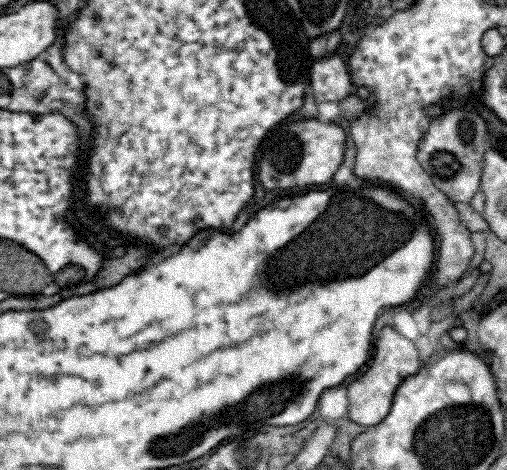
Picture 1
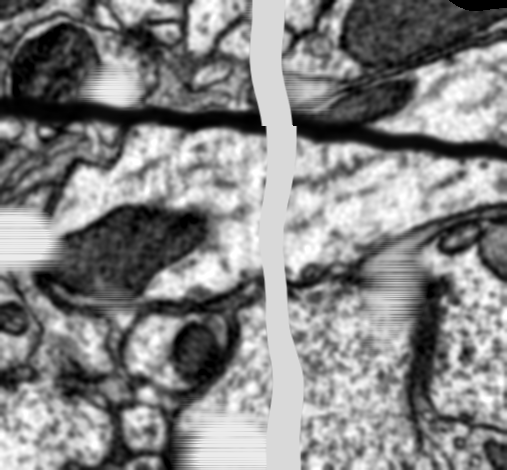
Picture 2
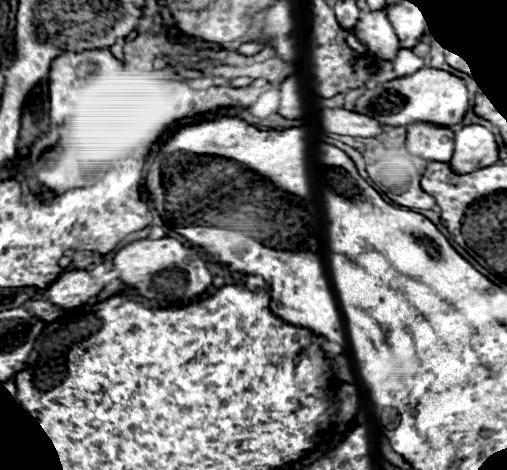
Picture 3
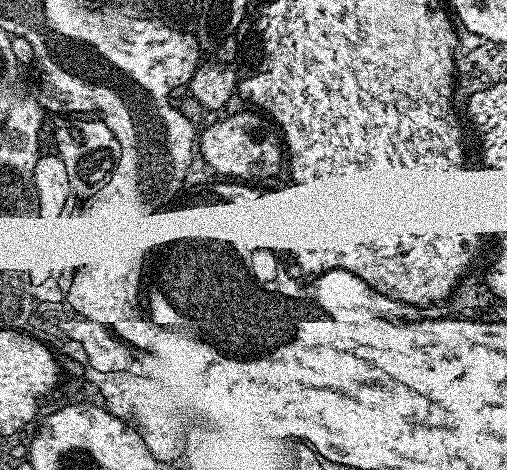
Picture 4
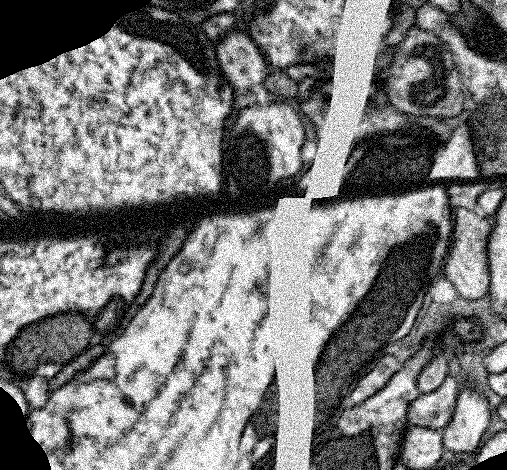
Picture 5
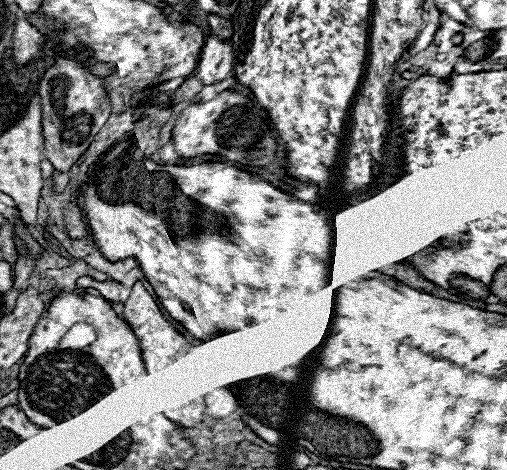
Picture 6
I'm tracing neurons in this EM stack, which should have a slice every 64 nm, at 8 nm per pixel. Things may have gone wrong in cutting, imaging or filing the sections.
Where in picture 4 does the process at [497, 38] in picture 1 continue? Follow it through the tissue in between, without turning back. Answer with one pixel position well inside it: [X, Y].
[22, 49]

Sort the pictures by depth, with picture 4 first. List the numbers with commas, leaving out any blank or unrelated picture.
4, 3, 1, 2, 6, 5

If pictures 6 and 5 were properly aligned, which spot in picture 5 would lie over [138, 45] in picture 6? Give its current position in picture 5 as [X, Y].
[309, 12]

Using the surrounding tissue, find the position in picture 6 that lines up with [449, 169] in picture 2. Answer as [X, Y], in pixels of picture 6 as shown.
[437, 339]

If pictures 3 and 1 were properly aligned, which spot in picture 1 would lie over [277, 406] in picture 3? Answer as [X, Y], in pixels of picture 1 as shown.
[135, 196]

